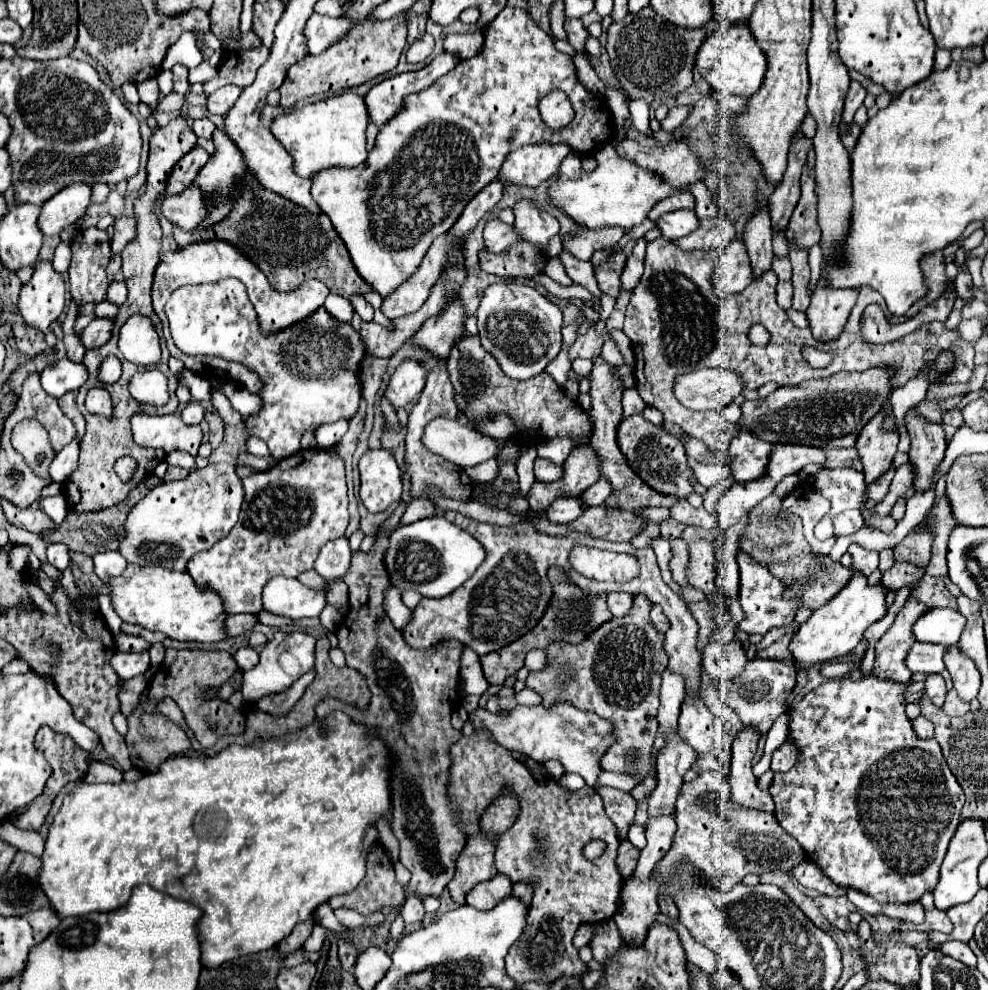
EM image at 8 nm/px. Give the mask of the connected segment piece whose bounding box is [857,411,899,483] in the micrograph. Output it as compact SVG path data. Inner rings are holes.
M879 411L859 433L857 439L857 451L861 455L863 467L865 467L865 481L873 483L879 475L883 475L891 459L895 457L899 443L897 433L887 433L883 429L883 411Z

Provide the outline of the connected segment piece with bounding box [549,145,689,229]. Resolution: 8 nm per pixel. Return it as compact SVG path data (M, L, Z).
M603 145L597 151L597 167L591 173L581 171L579 167L579 155L571 151L561 167L557 183L551 187L551 197L557 199L557 205L567 213L575 223L585 225L589 229L609 225L619 225L625 229L631 229L633 225L639 225L655 203L675 195L689 191L687 185L673 187L667 185L667 181L661 181L657 173L651 173L651 169L643 169L641 165L635 165L633 161L627 161L625 157L619 159L613 145Z

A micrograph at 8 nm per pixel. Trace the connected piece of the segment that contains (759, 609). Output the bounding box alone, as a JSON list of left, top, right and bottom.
[737,551,795,635]

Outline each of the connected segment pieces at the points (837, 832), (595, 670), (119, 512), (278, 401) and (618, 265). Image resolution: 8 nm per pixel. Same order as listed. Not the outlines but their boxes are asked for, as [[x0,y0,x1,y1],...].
[[769,677,965,903],[527,595,665,777],[45,481,147,555],[165,279,365,461],[595,251,625,297]]

